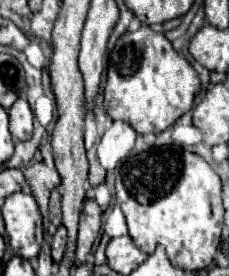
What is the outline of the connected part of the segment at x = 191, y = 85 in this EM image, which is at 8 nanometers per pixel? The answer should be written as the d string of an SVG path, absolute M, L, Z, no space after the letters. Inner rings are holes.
M141 26L137 32L125 32L115 48L111 50L109 56L109 70L107 70L107 84L105 84L105 94L103 94L103 106L107 110L107 114L113 120L123 120L127 124L131 124L137 134L159 134L165 128L169 128L177 118L181 118L183 114L187 114L193 106L193 98L195 94L201 90L201 82L199 76L195 72L195 68L173 50L171 42L165 38L163 32L155 32L149 26Z

